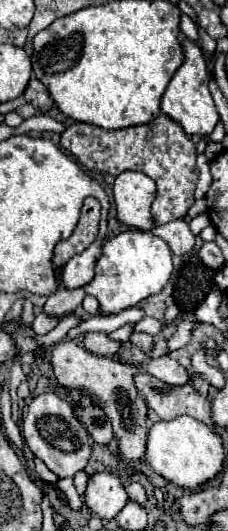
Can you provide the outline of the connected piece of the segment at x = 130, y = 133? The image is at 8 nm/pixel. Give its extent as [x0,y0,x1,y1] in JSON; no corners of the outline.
[60,115,198,225]

